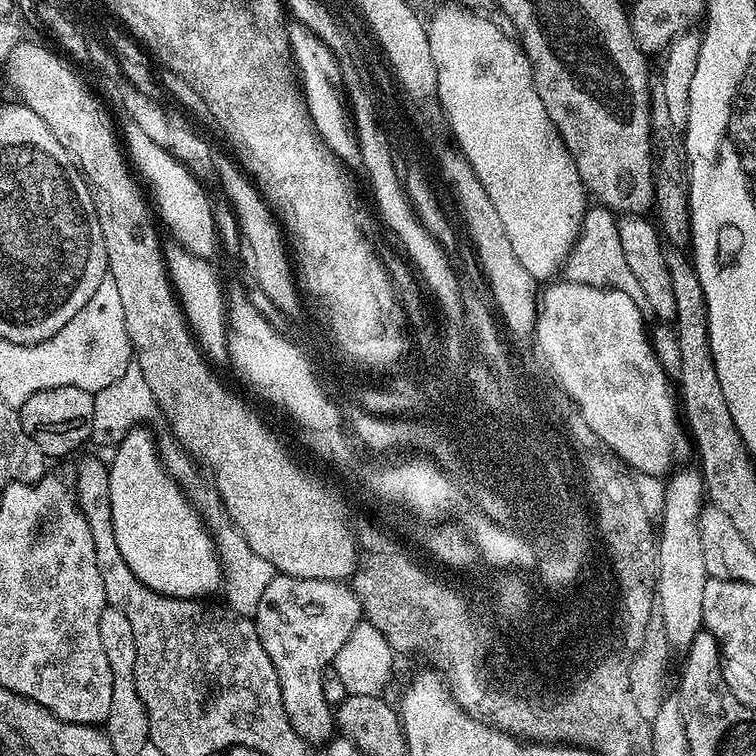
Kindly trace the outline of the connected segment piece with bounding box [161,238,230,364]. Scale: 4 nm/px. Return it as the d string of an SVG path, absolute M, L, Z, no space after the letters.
M168 238L161 245L168 280L176 292L180 308L187 319L188 328L195 337L200 351L211 363L227 363L230 358L228 348L227 299L224 284L220 282L212 262L190 253L179 241Z

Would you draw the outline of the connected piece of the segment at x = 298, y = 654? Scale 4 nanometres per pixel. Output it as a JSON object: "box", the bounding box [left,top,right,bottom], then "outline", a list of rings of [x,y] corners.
{"box":[254,574,361,746],"outline":[[[277,574],[270,586],[266,586],[262,602],[258,602],[254,623],[266,654],[270,654],[270,662],[274,662],[274,670],[278,670],[278,682],[282,686],[282,702],[288,721],[293,730],[313,746],[323,746],[333,739],[334,712],[323,693],[323,680],[333,667],[338,650],[346,644],[346,638],[350,638],[352,631],[361,622],[360,600],[347,583],[338,580],[303,580]]]}

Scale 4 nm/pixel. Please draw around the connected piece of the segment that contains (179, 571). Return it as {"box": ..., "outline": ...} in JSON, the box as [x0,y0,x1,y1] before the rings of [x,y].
{"box":[107,426,224,600],"outline":[[[144,426],[132,428],[115,445],[112,464],[107,465],[110,482],[110,514],[114,526],[114,542],[118,542],[118,551],[122,554],[126,566],[150,590],[163,596],[179,600],[198,600],[212,598],[221,591],[224,582],[224,571],[220,565],[220,555],[212,540],[204,518],[196,510],[196,505],[188,499],[187,492],[181,488],[171,474],[164,469],[160,461],[158,440],[148,433]]]}

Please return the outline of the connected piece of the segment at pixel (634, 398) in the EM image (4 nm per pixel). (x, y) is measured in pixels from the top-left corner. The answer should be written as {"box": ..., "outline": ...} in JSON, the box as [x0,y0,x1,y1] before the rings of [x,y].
{"box":[534,278,686,477],"outline":[[[564,278],[549,283],[545,288],[548,289],[545,292],[543,289],[538,296],[534,348],[538,356],[540,351],[541,358],[552,367],[552,376],[564,391],[561,393],[580,412],[586,426],[590,426],[590,430],[612,448],[630,469],[663,477],[673,467],[671,464],[675,462],[676,455],[683,450],[686,432],[681,424],[682,416],[678,411],[678,396],[673,381],[672,384],[668,381],[671,380],[669,373],[658,362],[649,329],[644,329],[645,313],[637,297],[623,292],[620,286],[595,288]]]}

